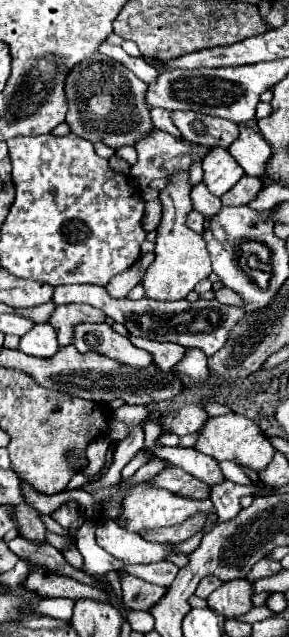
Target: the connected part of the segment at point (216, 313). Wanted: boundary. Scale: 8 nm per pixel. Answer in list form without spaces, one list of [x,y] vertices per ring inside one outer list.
[[[58,285],[54,287],[52,301],[56,305],[66,305],[66,303],[88,303],[96,309],[102,309],[108,317],[114,321],[122,323],[128,333],[154,339],[154,341],[172,341],[184,347],[200,347],[208,357],[214,355],[220,347],[224,347],[230,329],[246,315],[242,307],[234,305],[224,305],[216,299],[206,301],[198,299],[194,303],[182,299],[182,301],[154,301],[154,299],[112,299],[104,287],[100,285]]]

